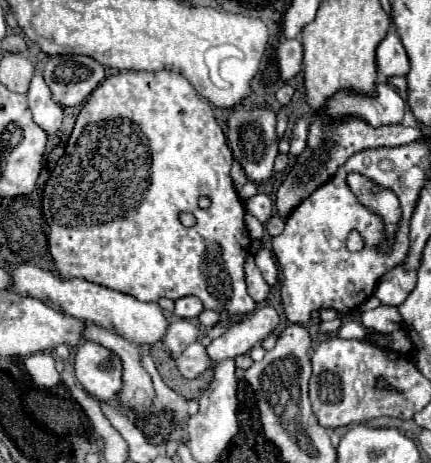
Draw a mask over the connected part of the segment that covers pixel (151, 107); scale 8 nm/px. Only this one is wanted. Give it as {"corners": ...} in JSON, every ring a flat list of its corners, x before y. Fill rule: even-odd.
{"corners":[[121,70,119,74,107,76,87,98,85,106,81,108,75,128,67,140,65,154,59,158,55,170,51,172,51,178,43,189,42,213,49,224,49,252,55,260,57,270,63,274,63,278,87,278,89,282,113,288,117,292,129,294,141,302,157,302,161,296,177,300,183,296,197,296,205,308,209,310,227,310,235,316,249,314,255,308,253,298,247,294,245,286,245,274,243,274,243,264,251,248,251,238,247,234,243,216,245,216,245,206,243,200,239,198,233,180,229,176,233,164,233,154,227,146,227,138,217,124,211,104,201,98,195,88,181,76,169,70,157,70,157,72,143,72,143,70],[207,196,211,200,209,208,199,208,199,198],[181,212,191,212,197,218,197,224,193,228,185,228,179,222]]}

